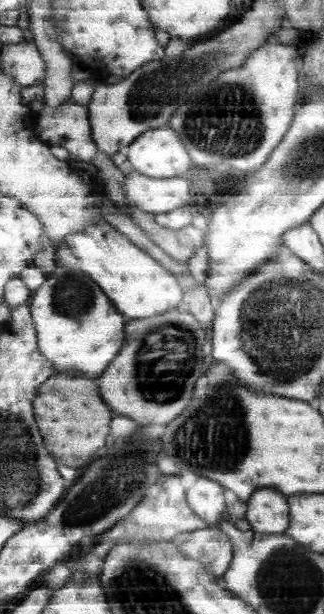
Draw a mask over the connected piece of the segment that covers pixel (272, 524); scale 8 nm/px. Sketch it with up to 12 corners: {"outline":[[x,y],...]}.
{"outline":[[259,490],[247,519],[259,533],[287,532],[289,496]]}

